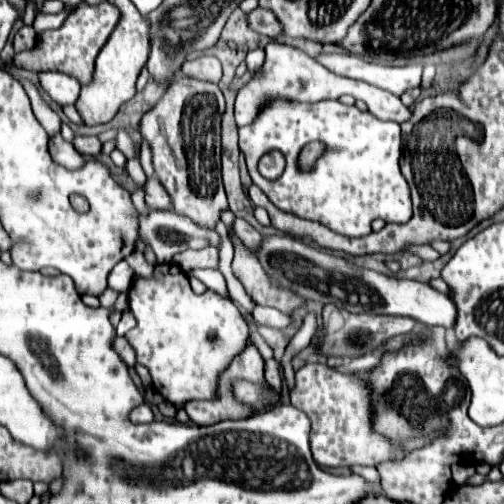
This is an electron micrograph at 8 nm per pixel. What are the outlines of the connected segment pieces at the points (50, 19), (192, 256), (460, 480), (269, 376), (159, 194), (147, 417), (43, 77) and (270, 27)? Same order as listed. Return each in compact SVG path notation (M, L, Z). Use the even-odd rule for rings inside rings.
M64 8L62 12L58 14L38 14L36 20L34 20L34 30L40 34L40 32L46 32L46 30L54 30L54 28L60 28L64 18L70 14L72 8Z
M204 248L204 250L186 250L174 258L184 272L194 268L216 268L218 266L218 248Z
M454 464L454 468L452 468L452 478L454 478L454 482L460 486L460 484L464 484L474 472L476 472L476 470L474 470L474 466L470 466L470 464Z
M272 358L272 360L266 360L266 368L264 368L264 374L266 374L266 380L280 390L282 386L282 374L280 374L280 364Z
M150 178L144 188L146 188L146 204L152 210L172 210L172 200L166 188L156 178Z
M140 404L140 406L136 406L132 412L130 412L130 420L132 422L152 422L154 420L154 416L152 416L152 410L150 410L150 406L148 404Z
M46 70L46 72L40 72L40 74L38 74L38 80L40 80L40 88L42 88L54 102L58 102L60 106L64 106L64 104L74 104L74 102L78 100L80 82L78 82L74 76L64 74L64 72Z
M256 8L254 12L248 14L248 22L250 26L258 32L258 34L264 34L268 38L276 38L282 34L282 24L280 20L274 16L274 12L270 10L264 10L264 8Z

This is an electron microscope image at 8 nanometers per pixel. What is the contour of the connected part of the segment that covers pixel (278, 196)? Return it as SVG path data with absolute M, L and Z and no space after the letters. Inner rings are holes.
M272 100L272 104L258 114L258 120L254 120L254 124L240 128L240 150L246 156L252 182L268 196L272 204L276 204L276 208L284 212L292 212L306 220L316 220L342 236L358 238L358 236L370 234L370 222L376 218L382 218L386 222L396 222L396 224L406 224L412 218L410 188L398 164L400 150L402 150L400 126L394 122L378 120L374 114L362 112L356 106L346 106L338 100L324 100L318 104L304 104L304 102L286 104L286 100ZM314 140L324 142L328 150L324 152L324 156L316 160L316 166L312 166L310 170L300 170L298 166L300 150ZM274 148L286 156L286 170L280 178L266 180L256 170L256 164L262 158L262 154Z

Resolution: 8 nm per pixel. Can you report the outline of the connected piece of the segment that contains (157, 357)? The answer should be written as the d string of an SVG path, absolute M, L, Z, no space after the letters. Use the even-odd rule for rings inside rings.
M156 264L152 278L136 278L128 292L128 298L130 298L130 310L136 318L136 328L132 328L126 334L126 340L134 348L136 360L150 370L156 392L174 406L184 406L190 400L214 400L218 396L218 376L230 366L234 356L238 356L248 344L248 326L246 326L240 310L236 308L236 304L232 300L224 300L222 296L218 296L212 290L204 292L202 296L194 294L186 274L176 264ZM214 302L222 304L218 308L222 310L224 322L228 320L228 356L214 356L220 348L220 338L216 332L218 326L216 326L216 316L214 316L214 308L216 308ZM198 308L204 308L204 318L196 318Z

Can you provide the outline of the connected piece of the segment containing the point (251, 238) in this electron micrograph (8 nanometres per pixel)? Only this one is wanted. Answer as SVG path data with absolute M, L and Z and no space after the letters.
M236 218L232 224L232 230L248 248L254 248L254 244L258 244L258 240L262 240L262 234L258 230L254 230L244 218Z

